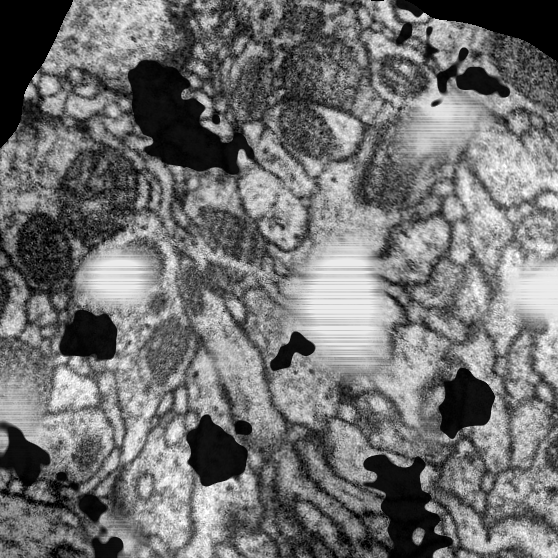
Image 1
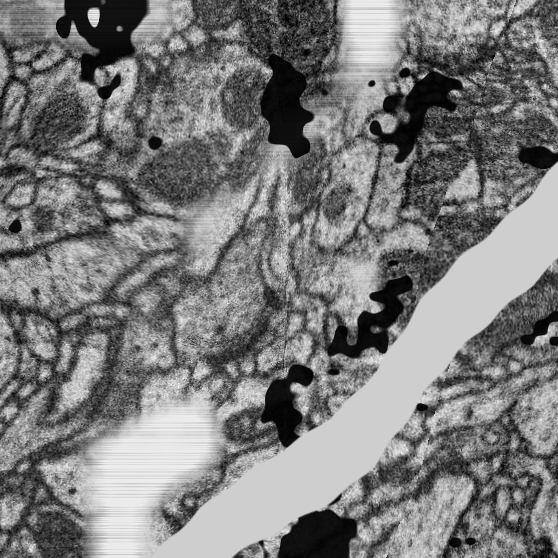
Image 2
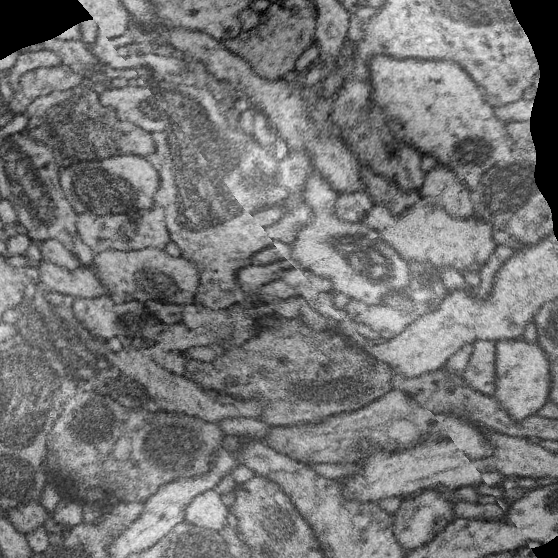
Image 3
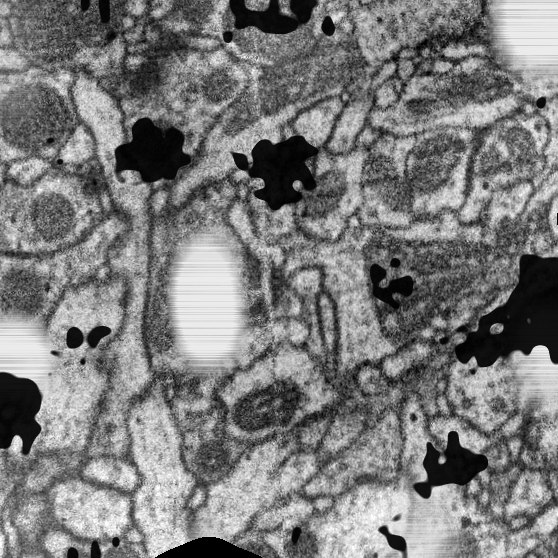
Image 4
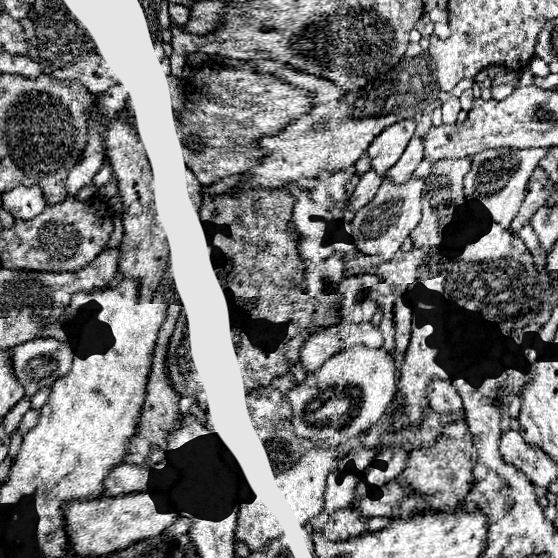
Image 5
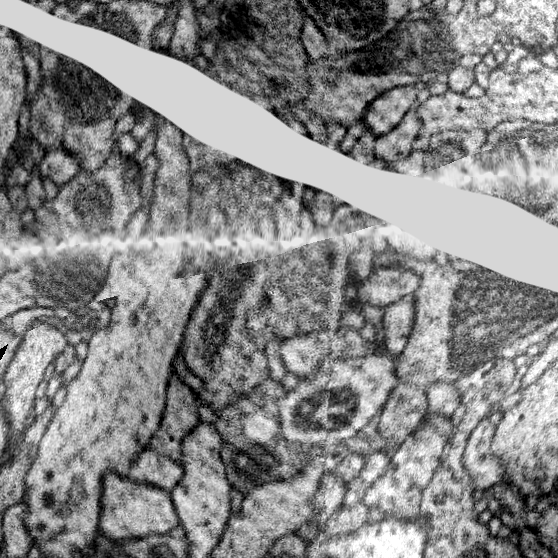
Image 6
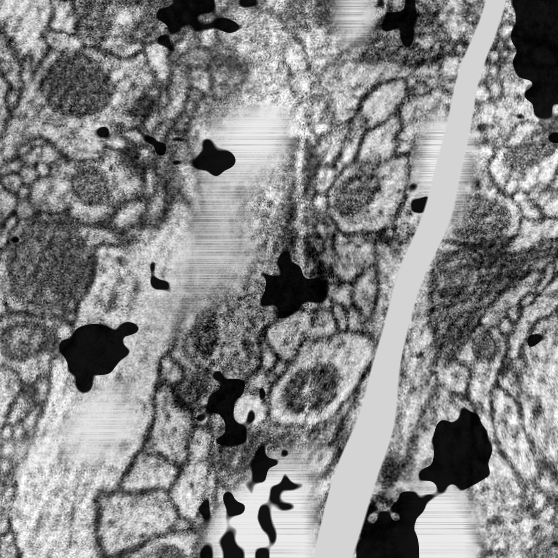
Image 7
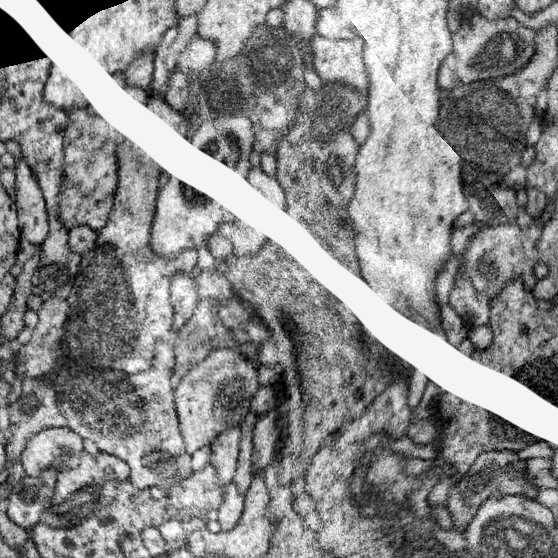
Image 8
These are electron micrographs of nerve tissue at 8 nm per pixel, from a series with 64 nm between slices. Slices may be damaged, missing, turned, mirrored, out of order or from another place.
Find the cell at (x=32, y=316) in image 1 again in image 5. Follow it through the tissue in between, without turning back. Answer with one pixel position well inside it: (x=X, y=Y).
(x=202, y=17)

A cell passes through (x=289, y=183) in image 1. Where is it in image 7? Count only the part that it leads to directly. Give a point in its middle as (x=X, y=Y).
(x=469, y=212)

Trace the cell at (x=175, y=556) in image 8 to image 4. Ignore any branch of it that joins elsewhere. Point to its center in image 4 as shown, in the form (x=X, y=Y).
(x=386, y=95)

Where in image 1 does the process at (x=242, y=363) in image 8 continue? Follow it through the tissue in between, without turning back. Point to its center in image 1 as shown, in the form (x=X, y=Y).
(x=282, y=220)

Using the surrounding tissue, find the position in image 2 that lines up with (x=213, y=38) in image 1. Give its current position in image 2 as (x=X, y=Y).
(x=472, y=80)

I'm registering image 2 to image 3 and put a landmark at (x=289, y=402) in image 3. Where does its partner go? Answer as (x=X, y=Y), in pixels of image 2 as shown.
(x=198, y=293)

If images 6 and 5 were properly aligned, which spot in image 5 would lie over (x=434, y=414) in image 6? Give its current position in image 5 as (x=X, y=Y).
(x=447, y=418)

